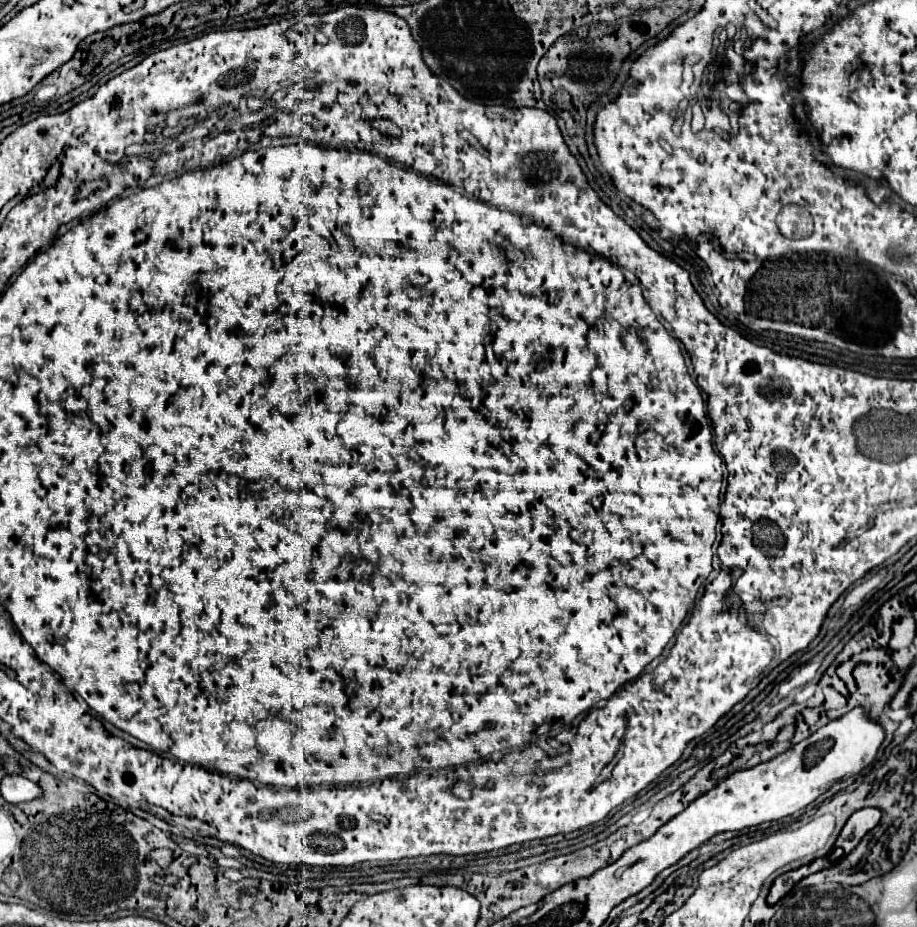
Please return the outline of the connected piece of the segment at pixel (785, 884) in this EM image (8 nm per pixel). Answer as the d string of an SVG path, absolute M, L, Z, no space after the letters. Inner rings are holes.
M818 858L818 860L814 860L812 864L800 866L800 868L796 868L796 870L790 870L790 872L786 872L786 874L778 876L778 878L774 880L772 888L770 888L768 904L776 904L780 898L784 898L784 896L794 888L794 884L796 884L796 882L800 882L802 878L806 878L806 876L810 876L810 874L818 872L818 870L820 870L820 858Z

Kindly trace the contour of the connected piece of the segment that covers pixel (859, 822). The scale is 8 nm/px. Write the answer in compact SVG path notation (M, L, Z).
M862 808L862 810L854 812L854 814L848 818L846 826L842 828L842 832L840 832L838 840L836 840L836 846L840 846L846 854L850 854L850 852L858 846L858 842L860 842L874 826L878 826L880 818L882 818L882 812L880 812L878 808Z

